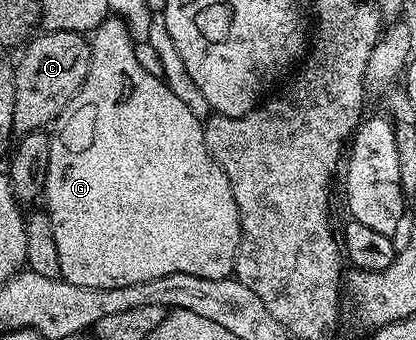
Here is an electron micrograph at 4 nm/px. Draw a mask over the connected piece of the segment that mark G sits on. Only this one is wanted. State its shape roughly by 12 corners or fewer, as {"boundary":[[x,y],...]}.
{"boundary":[[104,19],[55,120],[60,278],[230,278],[202,120]]}

